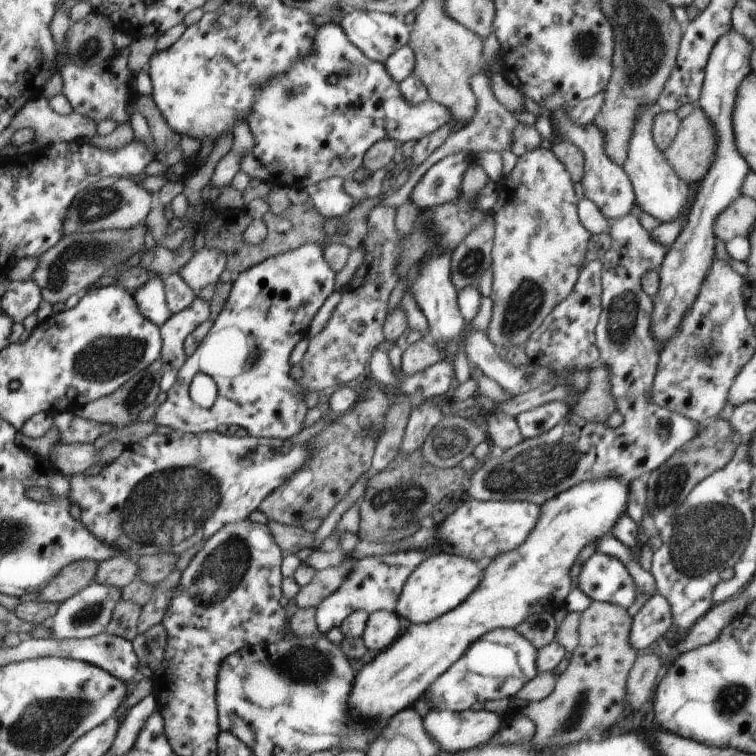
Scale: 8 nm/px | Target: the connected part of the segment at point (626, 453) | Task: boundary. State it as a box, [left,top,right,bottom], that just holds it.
[467,213,701,506]

